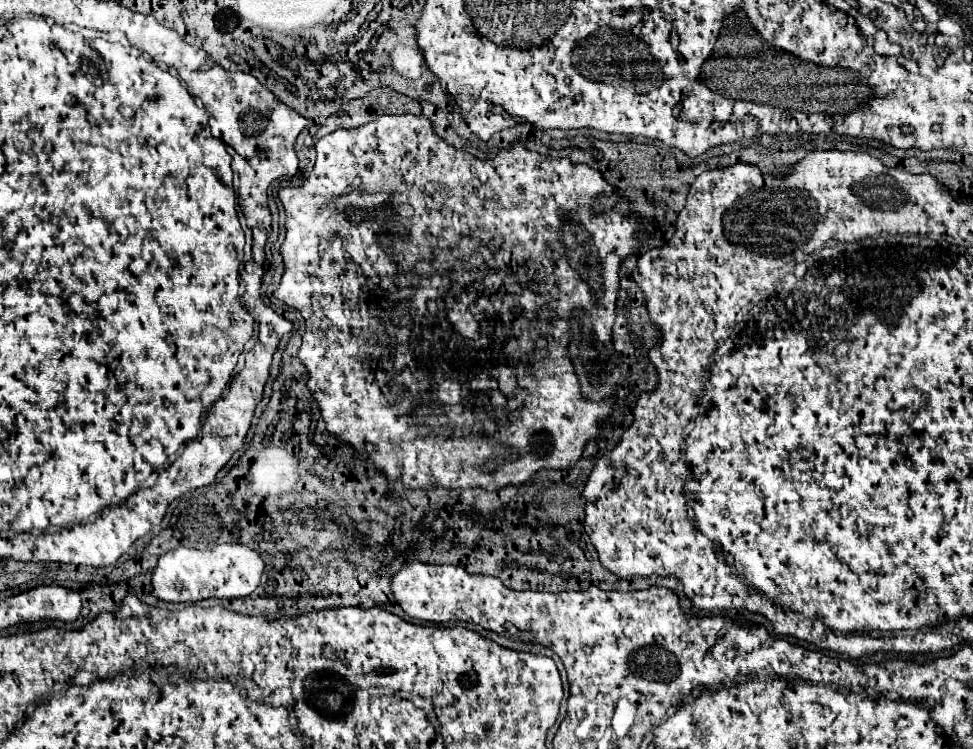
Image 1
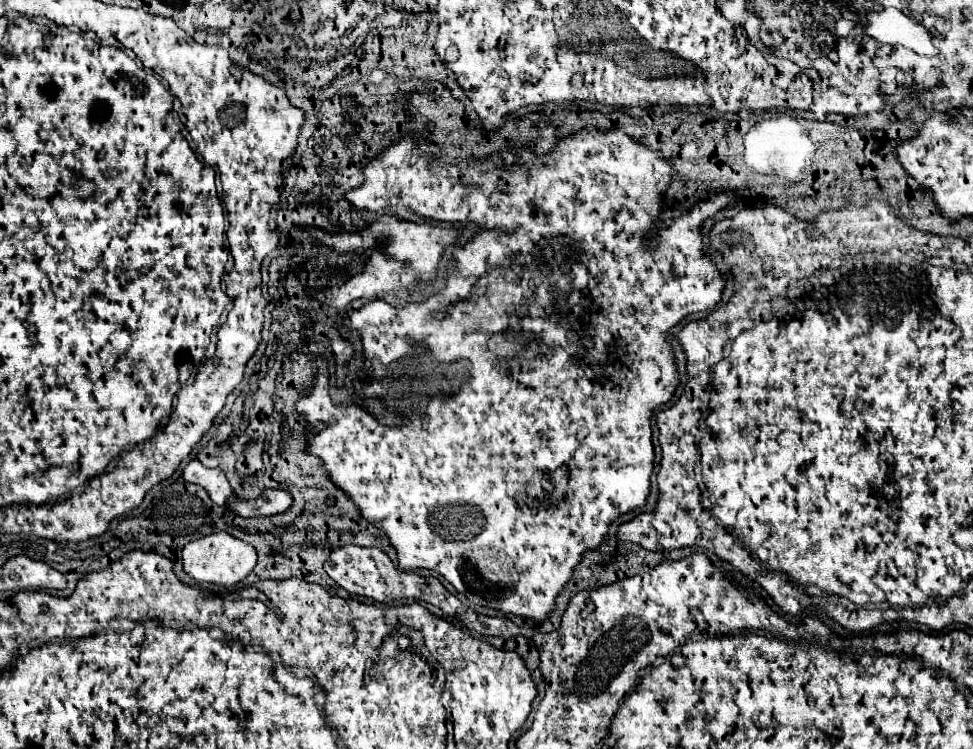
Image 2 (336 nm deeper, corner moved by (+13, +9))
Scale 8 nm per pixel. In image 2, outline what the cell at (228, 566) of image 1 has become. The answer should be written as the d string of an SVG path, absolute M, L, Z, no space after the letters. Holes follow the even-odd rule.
M218 531L196 541L190 541L182 549L184 571L200 581L200 583L216 583L216 585L236 585L240 583L256 565L256 551L252 545L228 535L226 531Z

